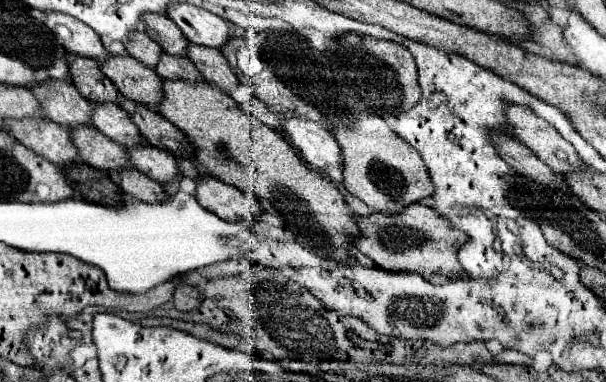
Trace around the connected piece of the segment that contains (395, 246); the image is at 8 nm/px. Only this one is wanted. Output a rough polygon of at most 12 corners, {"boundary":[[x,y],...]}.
{"boundary":[[429,206],[355,220],[379,268],[447,284],[467,240]]}

